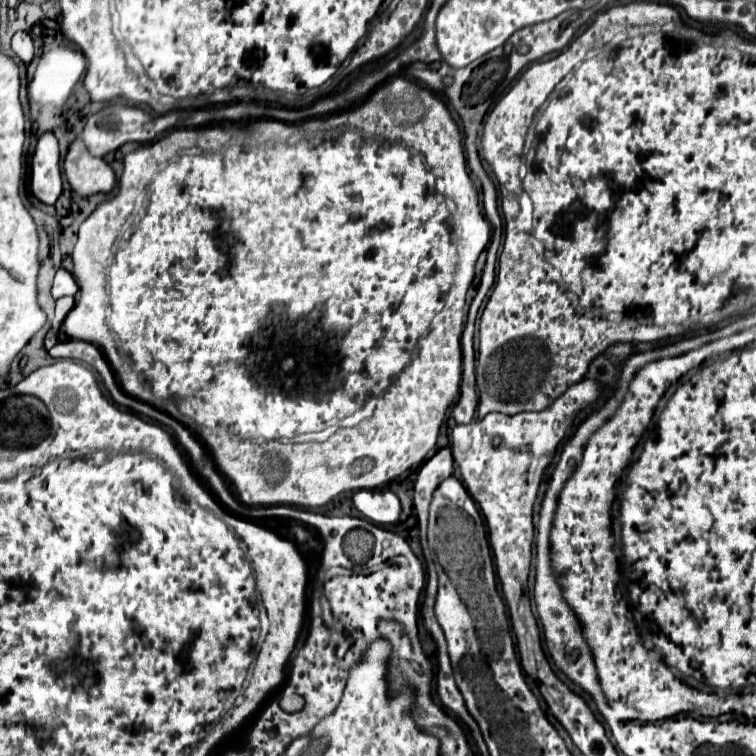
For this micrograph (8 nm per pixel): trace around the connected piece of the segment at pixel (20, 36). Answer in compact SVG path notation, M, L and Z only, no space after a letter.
M16 32L12 38L12 50L16 52L16 56L22 62L30 62L34 56L34 46L32 46L32 38L28 32Z

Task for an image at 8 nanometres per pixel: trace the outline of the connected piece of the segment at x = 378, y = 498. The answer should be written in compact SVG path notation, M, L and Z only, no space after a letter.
M386 488L354 492L354 506L376 524L394 524L400 516L400 500Z

